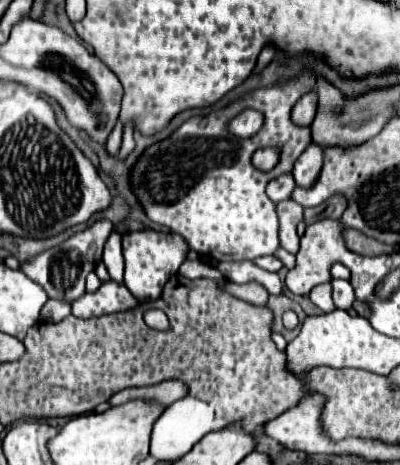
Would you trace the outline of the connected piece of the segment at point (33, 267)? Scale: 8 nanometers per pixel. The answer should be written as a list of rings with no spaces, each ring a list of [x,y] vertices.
[[[105,219],[97,221],[89,229],[69,237],[59,247],[53,247],[49,251],[33,257],[25,265],[21,265],[21,269],[29,279],[33,279],[35,283],[39,283],[45,289],[49,299],[61,299],[61,301],[73,303],[75,299],[79,299],[85,293],[85,279],[91,271],[95,271],[97,263],[101,261],[105,241],[111,231],[113,231],[113,225],[109,221],[105,221]]]

